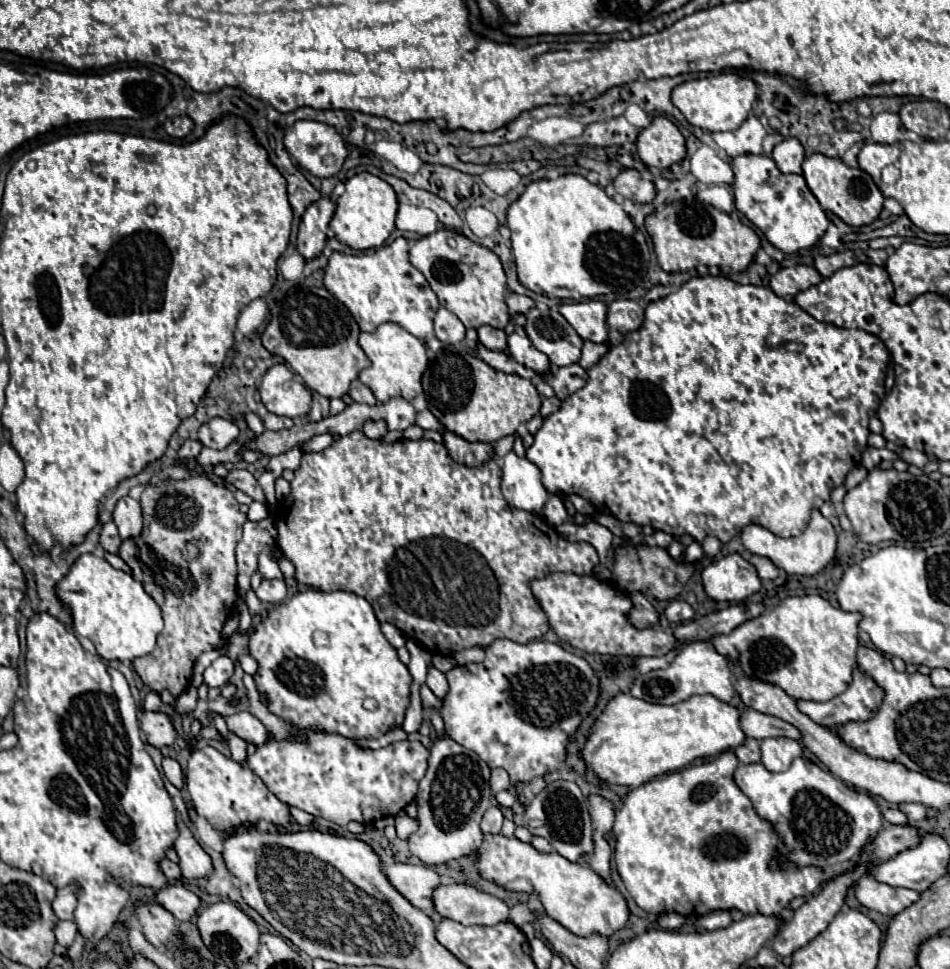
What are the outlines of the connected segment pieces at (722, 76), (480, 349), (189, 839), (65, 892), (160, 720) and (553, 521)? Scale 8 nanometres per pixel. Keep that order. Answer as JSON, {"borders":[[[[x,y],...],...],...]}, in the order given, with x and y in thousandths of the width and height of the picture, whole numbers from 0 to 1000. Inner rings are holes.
{"borders":[[[[754,75],[714,88],[707,96],[707,106],[731,131],[737,131],[741,135],[773,135],[777,129],[781,129],[781,125],[785,125],[796,98],[798,92],[792,82],[779,79],[775,75]]],[[[505,354],[501,356],[501,368],[505,368],[505,370],[512,373],[516,379],[526,381],[526,383],[531,383],[531,385],[543,385],[543,387],[547,387],[547,389],[552,389],[552,391],[562,391],[562,389],[564,389],[564,385],[562,385],[560,381],[543,375],[535,364],[516,362],[516,360],[512,360],[512,358],[505,356]]],[[[187,847],[187,856],[189,856],[189,864],[185,866],[183,876],[189,884],[192,903],[202,909],[217,905],[223,899],[223,889],[221,889],[219,880],[208,872],[208,868],[202,864],[202,860],[198,858],[198,853],[192,847]]],[[[67,915],[61,917],[59,928],[55,930],[55,938],[61,944],[61,948],[78,948],[80,938],[80,915]]],[[[152,734],[147,740],[147,752],[152,756],[154,767],[162,771],[179,771],[185,765],[185,752],[181,748],[181,742],[171,734]]],[[[577,517],[577,519],[573,521],[571,531],[575,534],[575,538],[577,538],[579,542],[592,542],[594,538],[600,536],[597,525],[592,517]]]]}

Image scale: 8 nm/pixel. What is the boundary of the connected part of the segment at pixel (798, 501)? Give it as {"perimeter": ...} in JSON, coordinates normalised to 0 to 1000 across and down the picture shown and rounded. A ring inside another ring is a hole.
{"perimeter":[[[731,286],[712,302],[682,313],[676,337],[661,344],[653,356],[644,356],[640,364],[619,381],[617,397],[602,406],[589,424],[573,432],[573,439],[562,449],[562,459],[556,463],[554,472],[568,484],[571,498],[579,509],[589,507],[611,511],[619,515],[629,529],[644,531],[653,538],[684,542],[686,546],[709,554],[724,550],[735,560],[739,560],[745,552],[766,560],[789,540],[802,542],[821,554],[836,554],[848,546],[853,527],[863,525],[867,517],[872,517],[874,507],[888,498],[891,488],[905,480],[905,472],[916,449],[914,434],[922,428],[922,422],[933,406],[931,393],[935,373],[937,364],[924,348],[907,340],[884,340],[857,331],[857,327],[840,319],[840,315],[815,304],[811,296],[779,294],[766,286]]]}

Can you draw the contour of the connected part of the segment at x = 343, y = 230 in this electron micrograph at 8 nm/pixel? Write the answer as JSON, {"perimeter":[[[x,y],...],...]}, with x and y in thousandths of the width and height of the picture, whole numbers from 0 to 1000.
{"perimeter":[[[377,179],[364,187],[364,197],[354,207],[354,218],[347,228],[347,236],[352,238],[358,251],[364,251],[368,257],[385,259],[392,255],[400,255],[406,251],[411,240],[415,238],[419,205],[415,195],[396,181]]]}

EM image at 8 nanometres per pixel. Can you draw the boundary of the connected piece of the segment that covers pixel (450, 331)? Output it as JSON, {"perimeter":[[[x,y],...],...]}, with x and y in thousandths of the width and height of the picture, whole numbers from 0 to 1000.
{"perimeter":[[[465,317],[457,327],[457,344],[465,354],[484,354],[488,352],[491,337],[478,323]]]}

